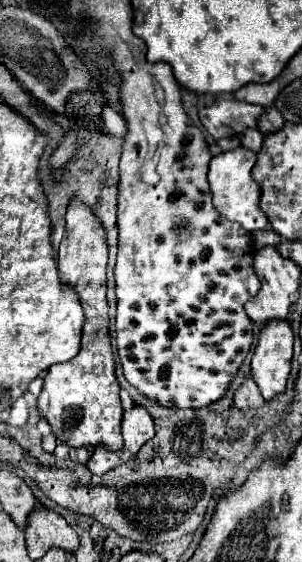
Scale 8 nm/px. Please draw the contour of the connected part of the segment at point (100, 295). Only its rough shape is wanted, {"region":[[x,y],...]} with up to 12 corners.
{"region":[[72,197],[58,271],[84,307],[82,349],[38,407],[70,447],[122,449],[108,337],[108,243]]}

